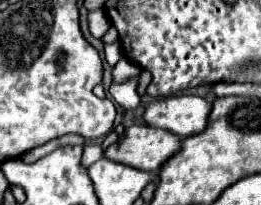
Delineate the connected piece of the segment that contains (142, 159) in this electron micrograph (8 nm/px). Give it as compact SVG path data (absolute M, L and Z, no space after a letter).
M133 125L105 151L105 157L143 171L159 171L163 161L181 149L181 137L149 125Z

